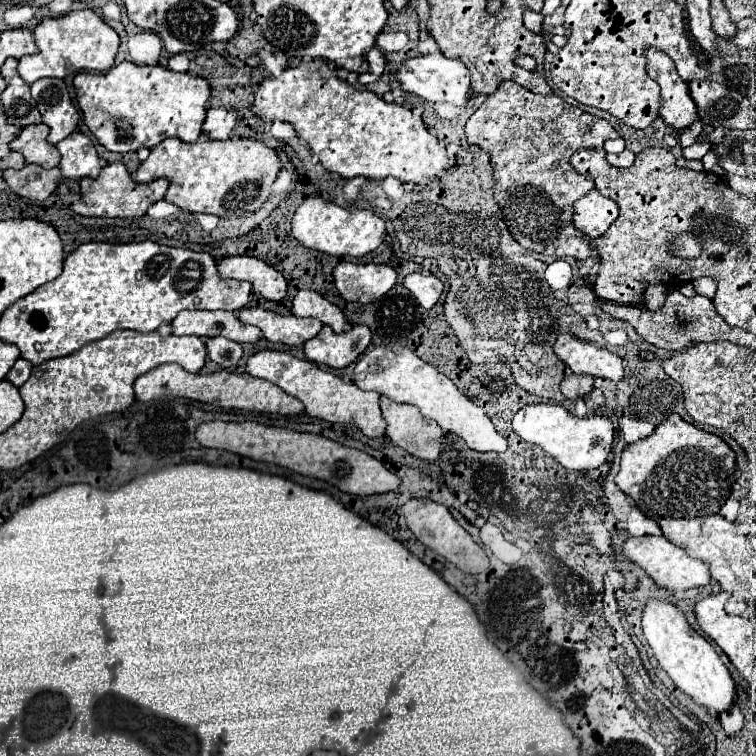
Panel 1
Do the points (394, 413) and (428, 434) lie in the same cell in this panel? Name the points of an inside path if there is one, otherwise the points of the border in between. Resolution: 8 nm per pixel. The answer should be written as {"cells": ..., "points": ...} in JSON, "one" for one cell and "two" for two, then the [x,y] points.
{"cells":"one","points":[[407,427]]}

